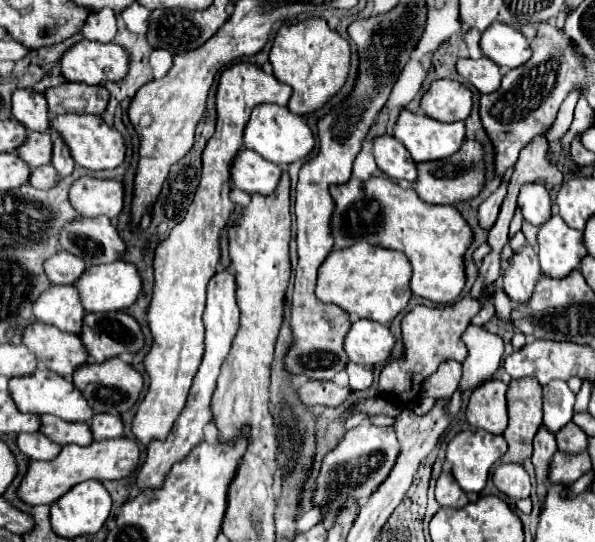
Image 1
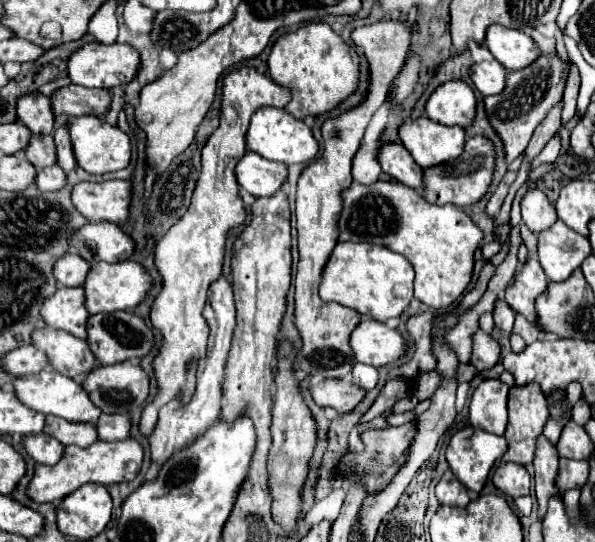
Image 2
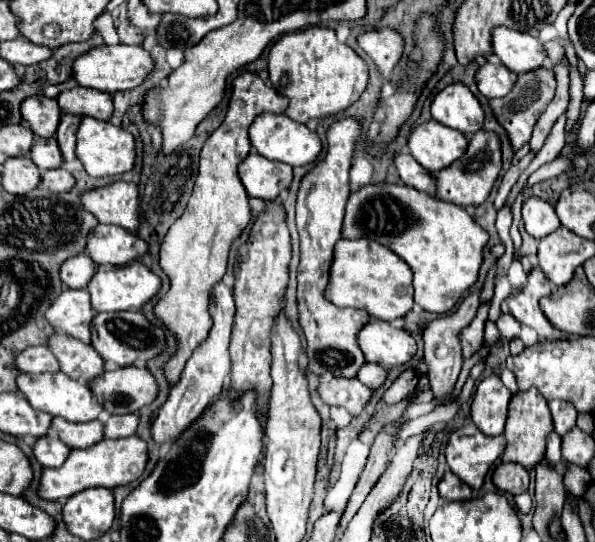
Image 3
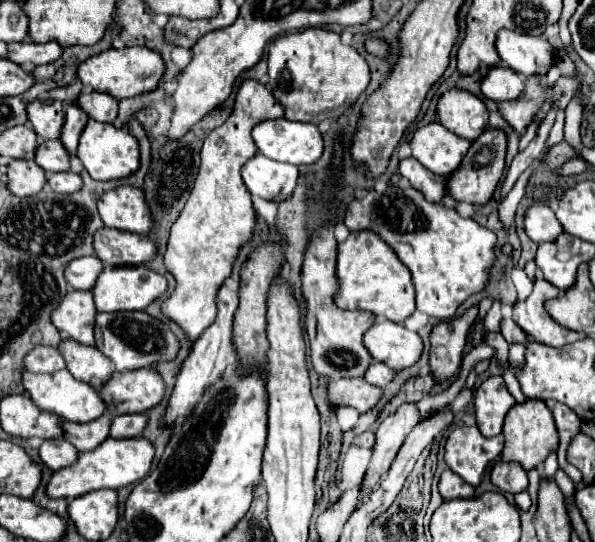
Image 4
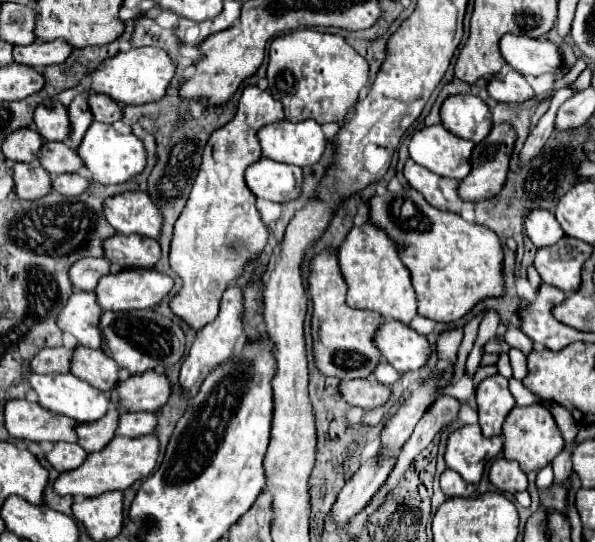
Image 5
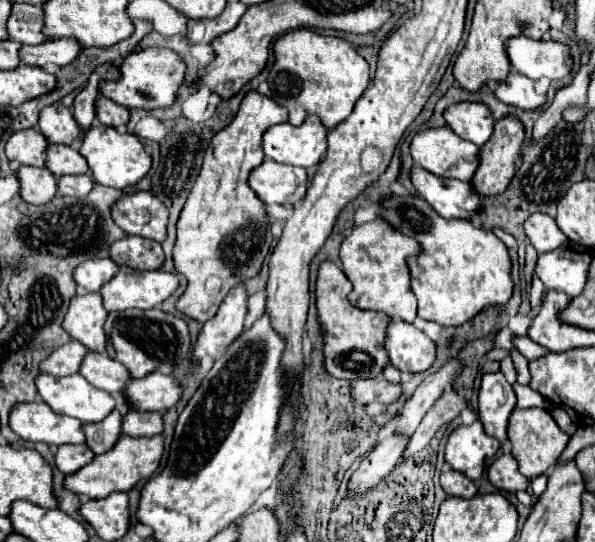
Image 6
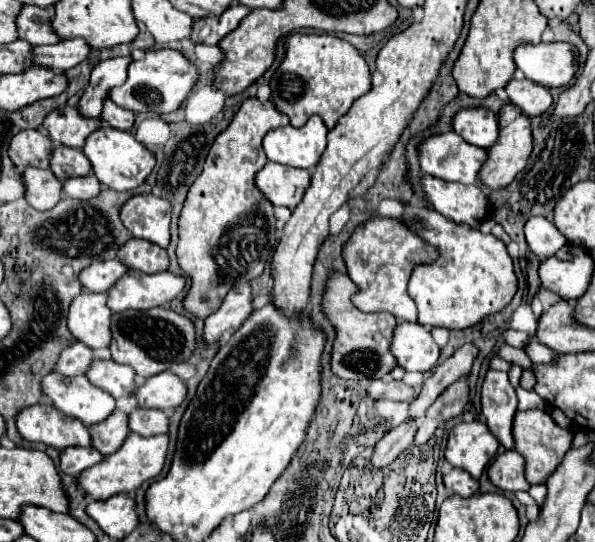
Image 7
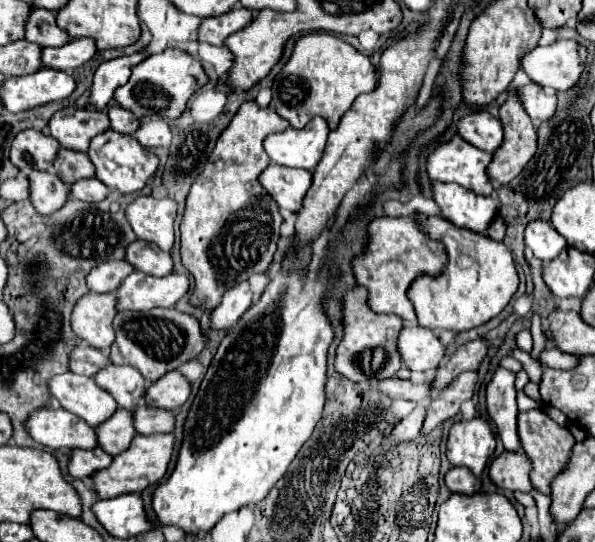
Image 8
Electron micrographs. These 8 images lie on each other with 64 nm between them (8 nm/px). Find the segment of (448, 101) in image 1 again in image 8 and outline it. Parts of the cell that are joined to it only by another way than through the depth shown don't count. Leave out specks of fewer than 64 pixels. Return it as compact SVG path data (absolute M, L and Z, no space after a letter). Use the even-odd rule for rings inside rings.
M480 110L470 116L464 116L458 122L458 134L466 142L470 142L472 146L476 146L488 154L494 154L504 140L502 122L496 116L492 116L488 110Z

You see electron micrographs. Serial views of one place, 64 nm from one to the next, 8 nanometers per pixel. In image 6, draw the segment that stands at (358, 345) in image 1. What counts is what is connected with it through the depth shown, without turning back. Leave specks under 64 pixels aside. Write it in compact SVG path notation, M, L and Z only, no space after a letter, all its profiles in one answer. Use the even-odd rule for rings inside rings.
M392 320L388 326L386 350L400 372L424 372L436 360L436 344L414 324Z

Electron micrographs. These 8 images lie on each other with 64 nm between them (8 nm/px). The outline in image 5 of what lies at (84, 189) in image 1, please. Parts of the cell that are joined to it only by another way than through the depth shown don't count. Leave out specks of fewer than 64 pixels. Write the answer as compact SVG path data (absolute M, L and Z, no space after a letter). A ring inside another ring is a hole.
M122 192L104 204L108 222L120 234L140 234L158 240L164 216L148 192Z

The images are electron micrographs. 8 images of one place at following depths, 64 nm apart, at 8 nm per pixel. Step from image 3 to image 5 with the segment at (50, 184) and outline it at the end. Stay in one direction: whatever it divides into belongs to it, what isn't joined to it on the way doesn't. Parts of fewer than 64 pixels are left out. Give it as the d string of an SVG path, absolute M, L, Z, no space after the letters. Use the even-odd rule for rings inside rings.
M60 174L52 180L52 188L64 196L78 196L88 188L88 180L80 174Z

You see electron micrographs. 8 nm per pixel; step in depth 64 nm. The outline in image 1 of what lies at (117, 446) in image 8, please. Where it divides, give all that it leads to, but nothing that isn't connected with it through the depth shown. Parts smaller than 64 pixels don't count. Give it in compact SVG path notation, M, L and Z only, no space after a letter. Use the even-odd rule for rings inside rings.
M44 414L40 432L60 446L66 446L66 444L88 446L88 444L92 444L92 430L88 428L86 422L66 422L62 418Z

